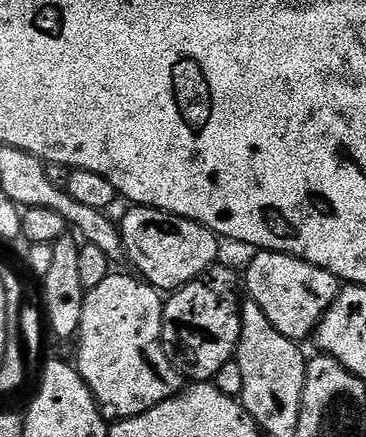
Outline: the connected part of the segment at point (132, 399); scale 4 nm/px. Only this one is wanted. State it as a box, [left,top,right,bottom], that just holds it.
[74,274,182,421]

